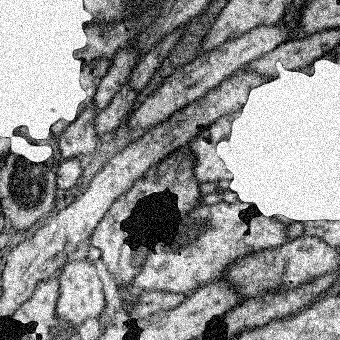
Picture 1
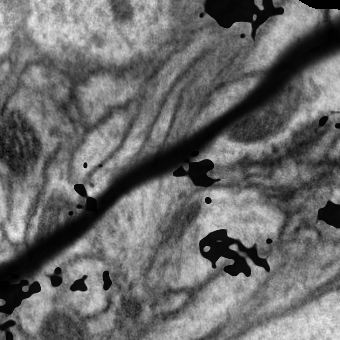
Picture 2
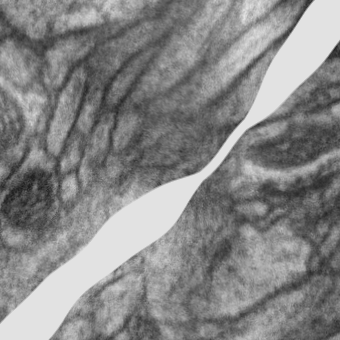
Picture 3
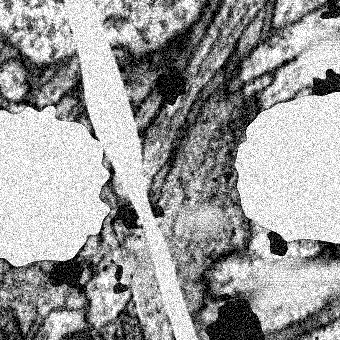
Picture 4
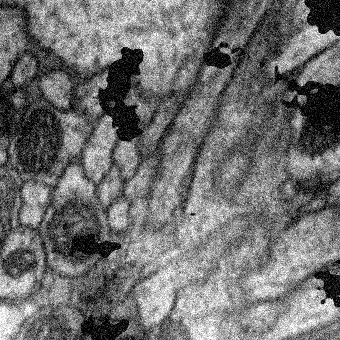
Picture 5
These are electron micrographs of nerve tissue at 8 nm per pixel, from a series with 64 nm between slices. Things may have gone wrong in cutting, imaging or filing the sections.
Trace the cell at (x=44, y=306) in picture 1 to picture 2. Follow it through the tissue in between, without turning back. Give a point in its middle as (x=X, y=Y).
(x=53, y=326)

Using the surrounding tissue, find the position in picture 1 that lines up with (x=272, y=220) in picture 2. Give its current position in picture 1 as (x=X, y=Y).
(x=278, y=231)

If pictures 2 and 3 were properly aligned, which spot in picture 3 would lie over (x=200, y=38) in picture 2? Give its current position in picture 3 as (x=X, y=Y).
(x=177, y=10)

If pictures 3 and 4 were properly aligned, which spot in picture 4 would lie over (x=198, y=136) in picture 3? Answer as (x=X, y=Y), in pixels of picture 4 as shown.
(x=213, y=136)

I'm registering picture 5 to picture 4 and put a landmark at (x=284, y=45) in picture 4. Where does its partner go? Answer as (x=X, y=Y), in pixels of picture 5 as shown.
(x=291, y=53)

